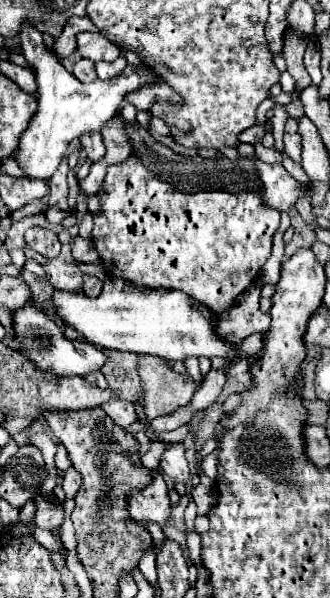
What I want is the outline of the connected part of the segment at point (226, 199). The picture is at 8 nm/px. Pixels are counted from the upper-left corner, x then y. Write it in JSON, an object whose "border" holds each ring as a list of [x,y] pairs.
{"border":[[[129,155],[123,163],[115,163],[107,169],[103,191],[105,193],[99,195],[101,207],[95,213],[91,239],[111,277],[147,289],[179,289],[201,305],[213,309],[213,313],[221,313],[257,279],[271,255],[271,237],[279,227],[279,211],[269,209],[255,193],[183,193],[175,185],[155,179],[135,155]]]}

